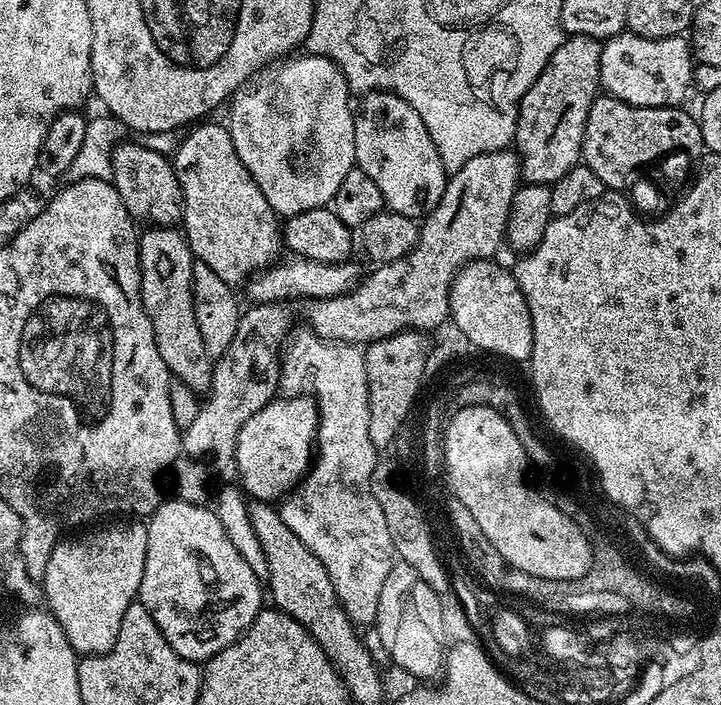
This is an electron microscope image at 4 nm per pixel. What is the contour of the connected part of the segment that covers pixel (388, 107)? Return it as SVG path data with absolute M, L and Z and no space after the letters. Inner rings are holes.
M383 90L369 92L363 100L364 109L359 109L354 130L355 167L378 182L387 211L413 218L427 216L442 198L446 173L418 110L396 93Z

